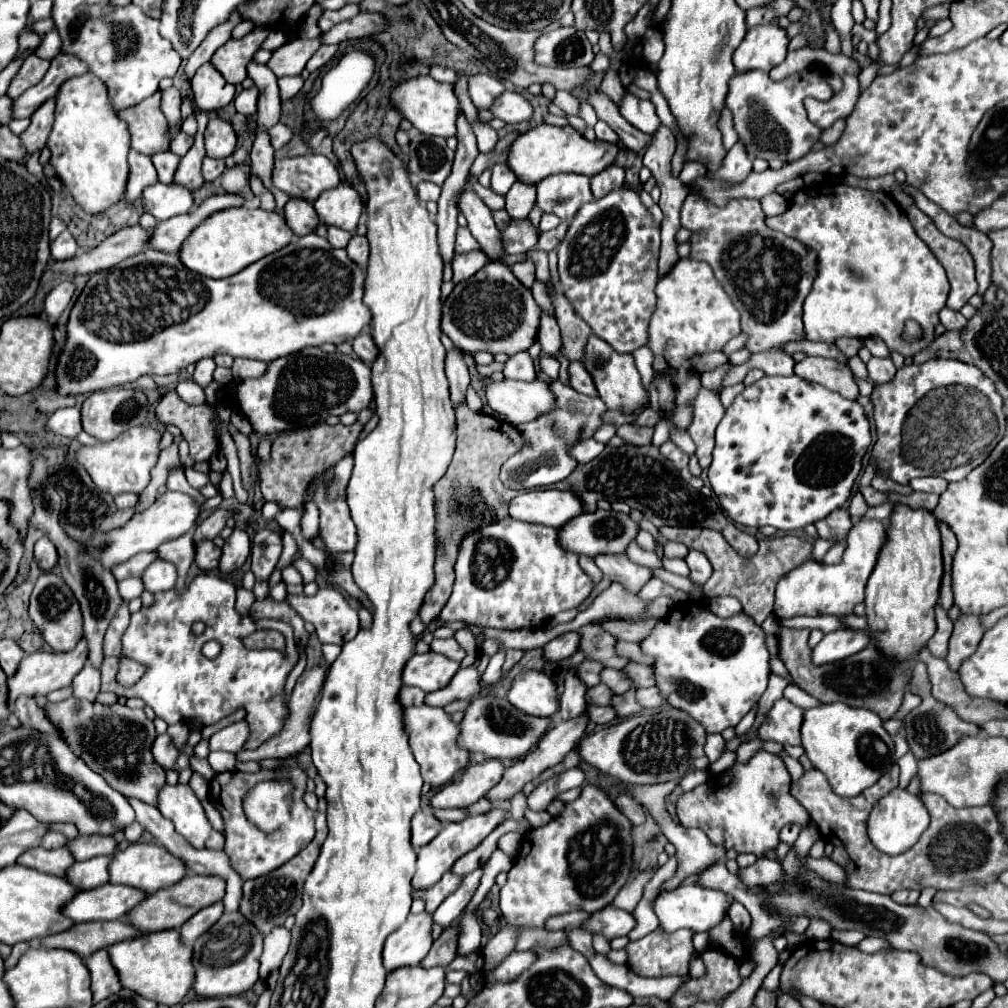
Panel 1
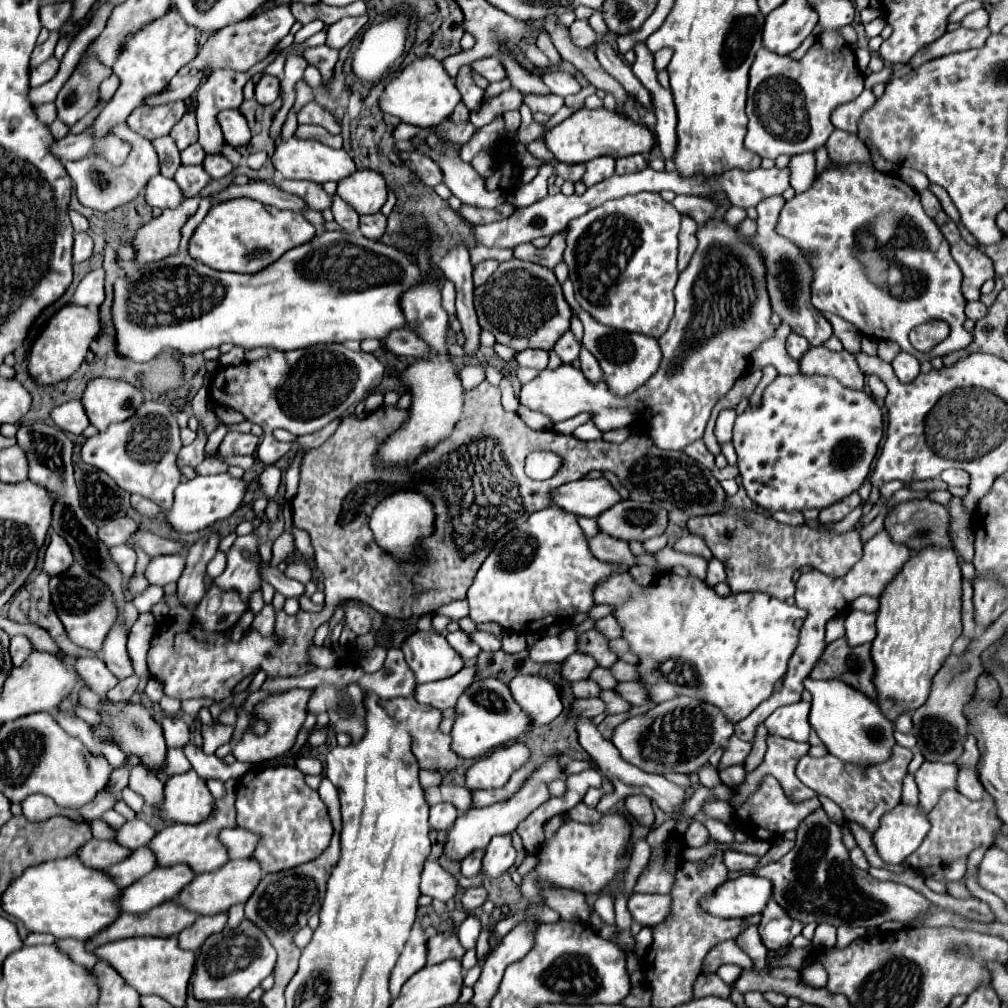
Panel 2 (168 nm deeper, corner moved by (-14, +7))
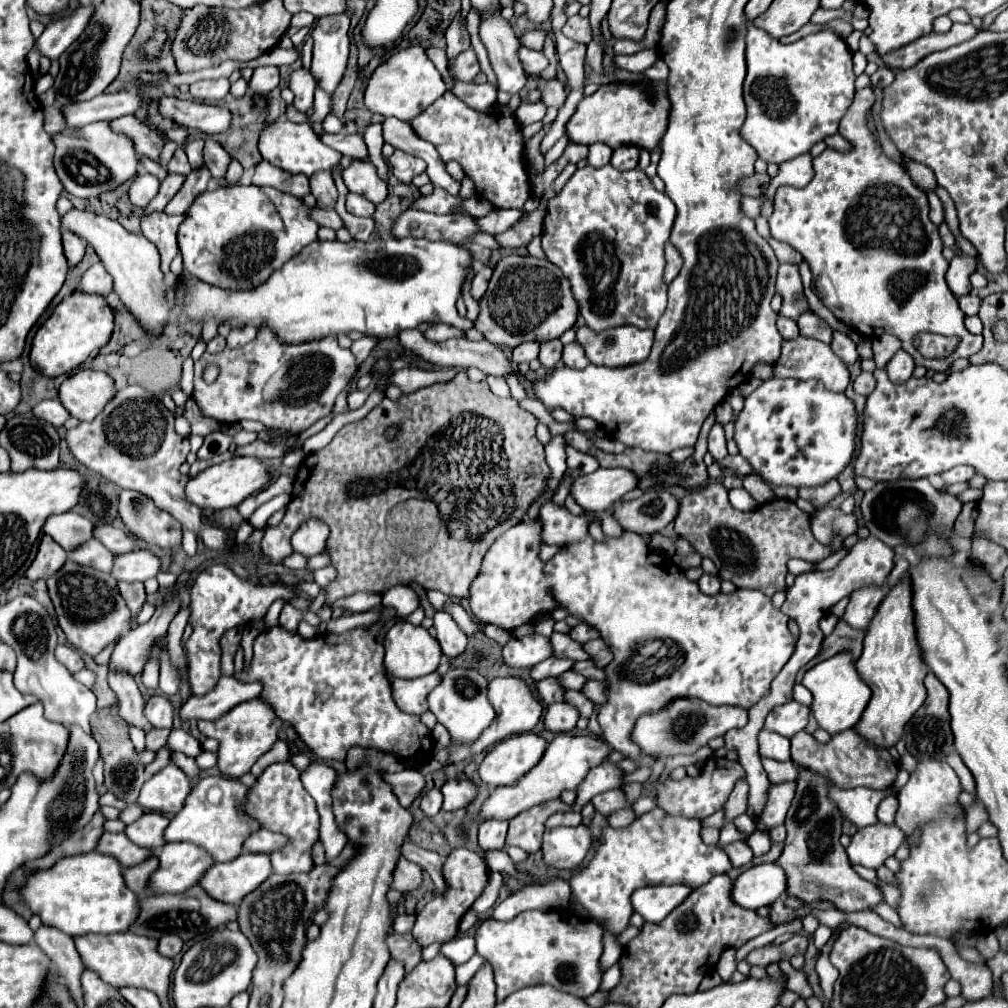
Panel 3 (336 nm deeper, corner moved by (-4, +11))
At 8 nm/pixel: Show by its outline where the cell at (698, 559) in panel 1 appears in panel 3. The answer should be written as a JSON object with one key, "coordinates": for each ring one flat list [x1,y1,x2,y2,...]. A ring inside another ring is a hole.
{"coordinates":[[702,574,702,578,698,580,698,586,704,594,718,594,720,592,720,578,718,576,710,576,710,574]]}

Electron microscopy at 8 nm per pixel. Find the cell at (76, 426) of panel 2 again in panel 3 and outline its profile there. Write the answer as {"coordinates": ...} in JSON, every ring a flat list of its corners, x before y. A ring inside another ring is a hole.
{"coordinates":[[42,400,32,408,32,414,38,420,44,420,52,426,64,426,64,422,70,418,70,414,66,412,66,408,60,404,60,400]]}

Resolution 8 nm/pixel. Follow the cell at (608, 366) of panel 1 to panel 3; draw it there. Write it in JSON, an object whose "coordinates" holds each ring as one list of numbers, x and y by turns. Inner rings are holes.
{"coordinates":[[588,326,578,328,576,340,582,344,586,358,598,366,624,366,644,362,654,344,654,330,636,326,618,326,594,334]]}

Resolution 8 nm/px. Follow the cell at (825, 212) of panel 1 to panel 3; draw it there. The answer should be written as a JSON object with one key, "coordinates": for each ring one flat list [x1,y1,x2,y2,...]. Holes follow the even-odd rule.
{"coordinates":[[872,86,858,90,838,130,852,144,850,152,824,150,820,156,814,158,814,178,804,188,778,188,774,212,768,218,770,232,776,240,794,246,804,256,804,260,810,262,820,300,840,322,854,328,866,338,876,336,876,330,894,334,902,340,902,348,912,354,918,366,924,366,926,370,934,372,946,372,950,370,954,360,970,358,972,354,980,352,982,336,974,336,964,328,964,312,960,310,958,300,950,294,950,288,946,286,944,274,948,270,948,260,942,256,938,226,934,226,928,218,926,194,922,194,922,190,912,184,906,166,896,164,882,152,880,144,874,140,868,128,868,112,872,106],[918,332,960,336,962,340,952,356,944,360,926,360,914,348,914,338,918,336]]}

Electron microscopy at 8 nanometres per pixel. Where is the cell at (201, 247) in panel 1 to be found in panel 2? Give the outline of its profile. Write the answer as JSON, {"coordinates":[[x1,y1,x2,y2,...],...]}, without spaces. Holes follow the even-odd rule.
{"coordinates":[[238,198,228,202,218,202,210,208,206,218,200,222,190,238,190,256,212,266,214,270,226,272,260,272,264,266,276,262,286,250,300,246,314,236,314,226,300,214,292,210,268,208,250,198]]}

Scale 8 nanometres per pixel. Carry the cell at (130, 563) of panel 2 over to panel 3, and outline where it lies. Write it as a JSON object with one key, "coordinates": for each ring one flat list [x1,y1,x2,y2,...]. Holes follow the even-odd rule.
{"coordinates":[[94,538,74,548,68,558,80,566,90,566,102,572,110,572,110,564,114,564,114,554,110,554,110,550,106,550,106,546]]}

